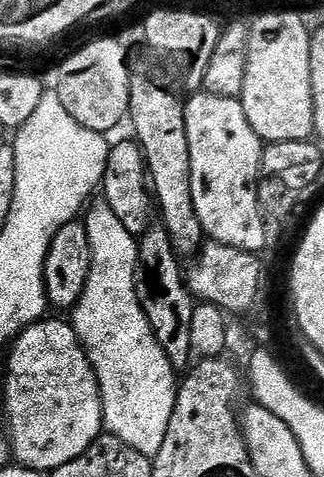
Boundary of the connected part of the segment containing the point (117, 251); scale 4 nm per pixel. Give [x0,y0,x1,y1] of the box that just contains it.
[73,197,177,457]

